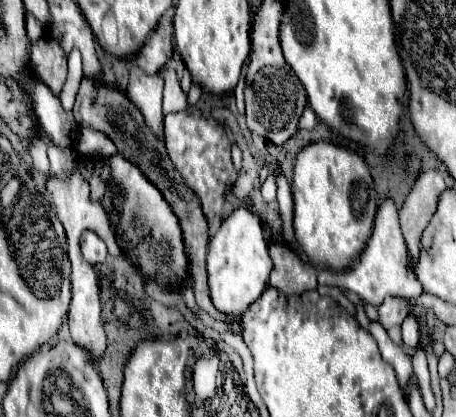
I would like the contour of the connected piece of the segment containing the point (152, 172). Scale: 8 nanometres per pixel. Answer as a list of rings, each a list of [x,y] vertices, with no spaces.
[[[83,77],[83,79],[81,79],[79,93],[77,93],[77,99],[75,99],[73,115],[75,115],[75,121],[77,121],[79,129],[99,131],[99,133],[103,133],[105,137],[109,137],[109,139],[117,145],[119,153],[121,153],[127,161],[131,161],[133,165],[137,165],[137,167],[143,171],[143,175],[147,175],[147,179],[151,179],[151,183],[155,183],[155,187],[159,187],[159,191],[163,193],[163,197],[167,199],[167,203],[173,207],[175,215],[177,215],[179,221],[181,221],[183,239],[187,239],[187,251],[189,251],[189,255],[191,255],[193,293],[195,293],[197,305],[199,305],[205,313],[209,313],[209,317],[213,317],[213,319],[219,321],[219,323],[239,323],[239,321],[241,321],[239,317],[227,319],[225,313],[215,311],[215,305],[213,305],[211,295],[209,295],[207,271],[205,271],[205,257],[207,257],[207,221],[205,221],[205,217],[203,217],[203,213],[201,213],[199,199],[197,199],[191,191],[187,191],[187,189],[183,187],[183,179],[181,179],[181,175],[175,171],[175,167],[171,167],[171,159],[167,157],[165,145],[159,143],[157,137],[155,137],[151,131],[147,131],[141,111],[127,99],[125,93],[117,91],[115,87],[109,87],[109,85],[97,83],[95,79]]]

